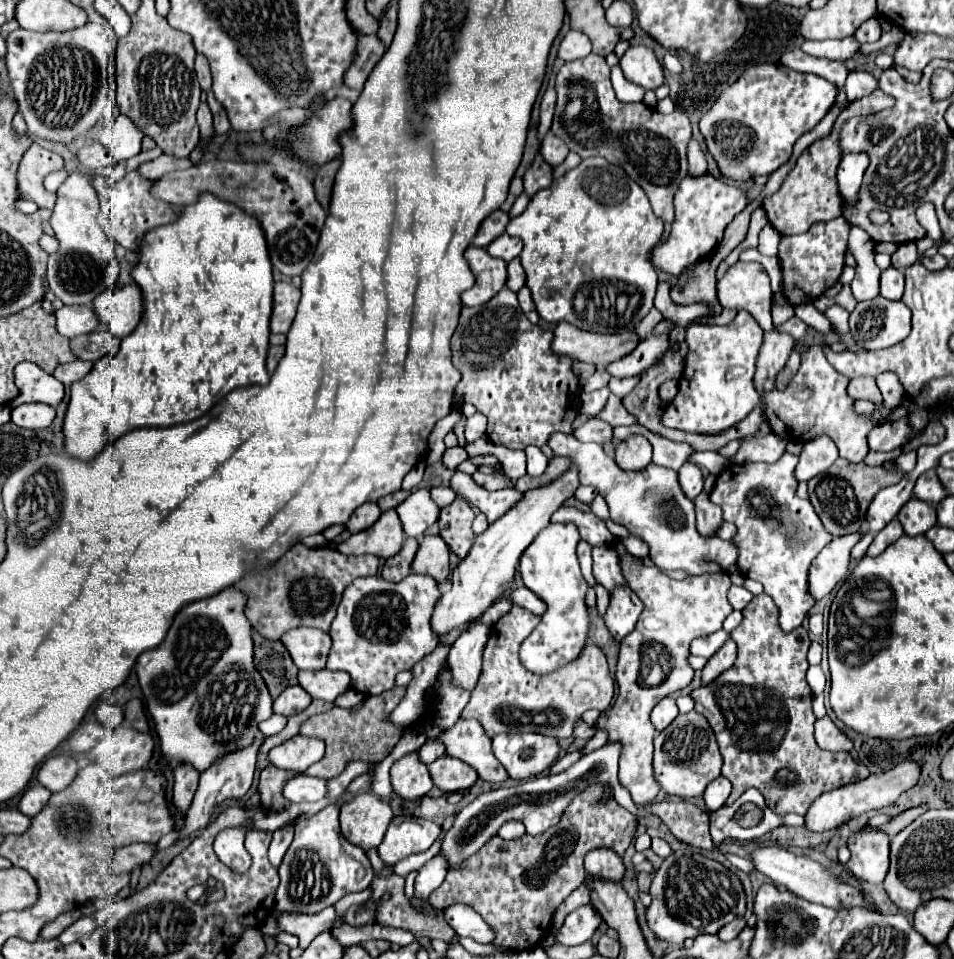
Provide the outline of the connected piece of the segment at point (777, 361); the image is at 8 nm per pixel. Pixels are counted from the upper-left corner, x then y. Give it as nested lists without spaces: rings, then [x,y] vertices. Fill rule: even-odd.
[[[775,329],[771,331],[771,335],[765,335],[755,373],[755,387],[761,395],[775,389],[775,377],[785,367],[793,345],[795,341],[789,335],[779,335]]]

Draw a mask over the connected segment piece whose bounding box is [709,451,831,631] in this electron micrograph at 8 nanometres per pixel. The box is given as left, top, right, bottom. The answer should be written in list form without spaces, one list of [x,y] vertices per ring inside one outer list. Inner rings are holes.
[[[785,452],[779,461],[769,464],[752,462],[737,465],[731,463],[717,477],[711,491],[711,503],[721,505],[725,521],[737,525],[735,543],[739,545],[737,567],[743,577],[759,581],[767,595],[779,605],[779,625],[785,631],[799,627],[817,603],[809,593],[809,565],[819,555],[819,551],[831,541],[831,535],[823,529],[821,519],[811,505],[805,505],[797,497],[797,481],[783,491],[781,475],[793,475],[799,457]],[[761,507],[771,507],[769,513]]]

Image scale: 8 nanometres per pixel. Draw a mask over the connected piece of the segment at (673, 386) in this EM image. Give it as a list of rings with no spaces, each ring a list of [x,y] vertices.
[[[677,379],[665,381],[665,383],[659,387],[659,397],[661,397],[665,403],[669,403],[677,393],[679,393],[679,383],[677,383]]]

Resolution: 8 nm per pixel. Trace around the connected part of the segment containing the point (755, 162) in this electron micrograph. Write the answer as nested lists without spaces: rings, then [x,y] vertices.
[[[755,65],[721,91],[713,107],[701,117],[699,129],[721,175],[745,183],[779,169],[791,157],[795,141],[829,113],[837,93],[837,85],[819,75],[799,73],[785,65]]]

